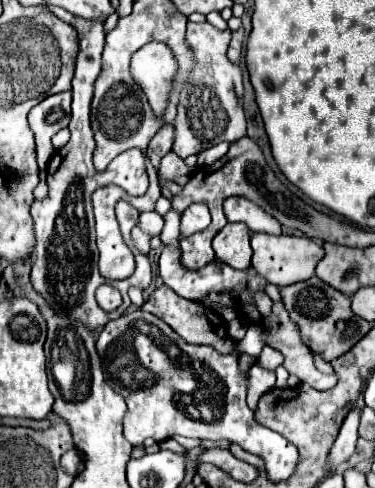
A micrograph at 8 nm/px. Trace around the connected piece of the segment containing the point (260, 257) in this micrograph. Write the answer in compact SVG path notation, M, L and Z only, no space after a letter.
M252 234L252 266L258 270L260 276L264 276L270 284L276 286L288 286L294 282L302 282L306 278L314 276L316 264L324 256L324 248L318 246L310 238L296 238L296 236L272 236L272 234Z

